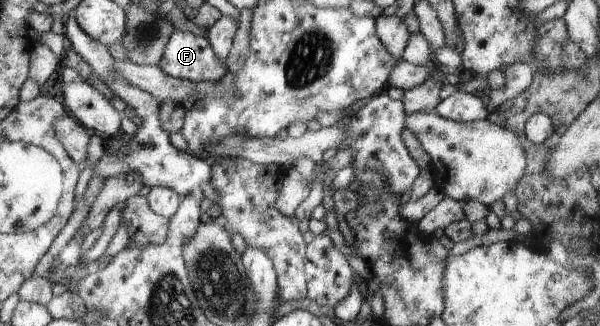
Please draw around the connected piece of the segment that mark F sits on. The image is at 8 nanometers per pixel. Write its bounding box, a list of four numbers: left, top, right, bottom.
[157,29,227,82]

